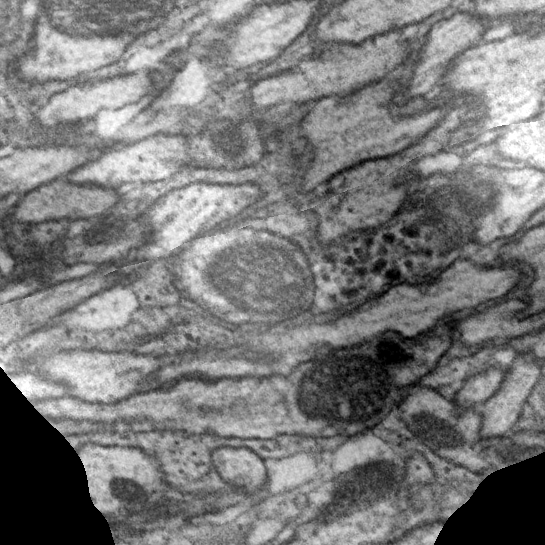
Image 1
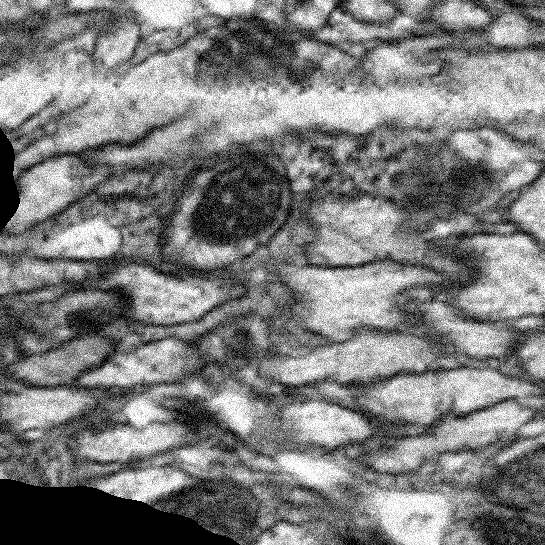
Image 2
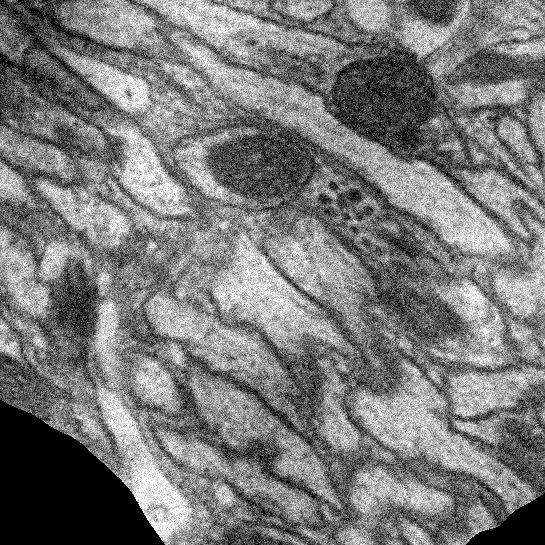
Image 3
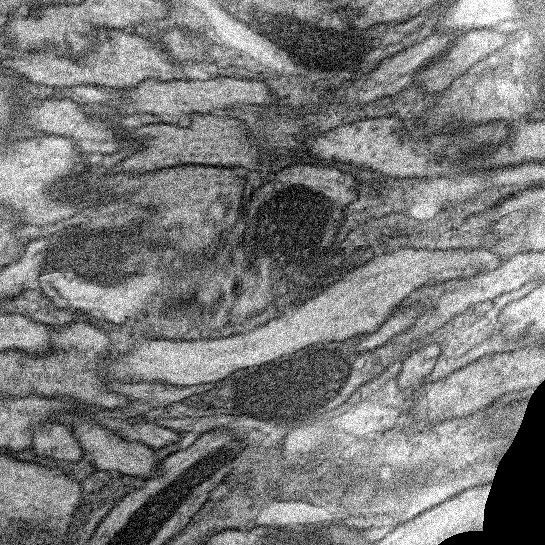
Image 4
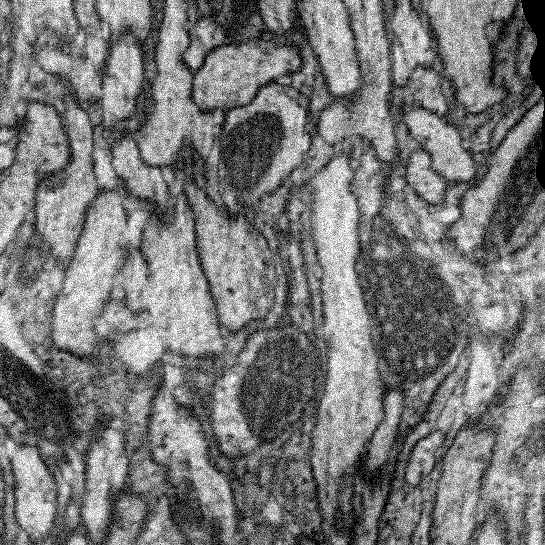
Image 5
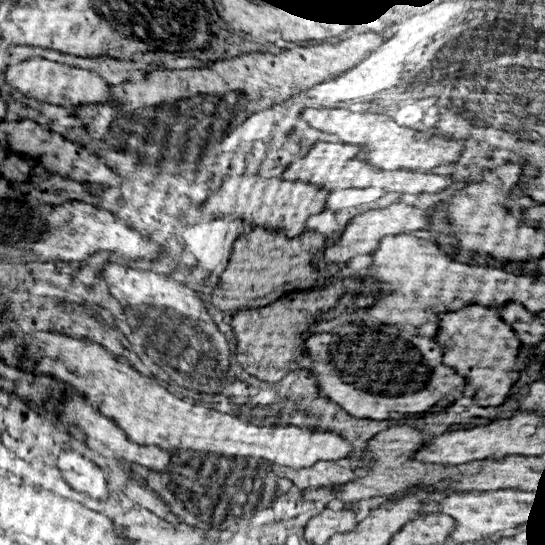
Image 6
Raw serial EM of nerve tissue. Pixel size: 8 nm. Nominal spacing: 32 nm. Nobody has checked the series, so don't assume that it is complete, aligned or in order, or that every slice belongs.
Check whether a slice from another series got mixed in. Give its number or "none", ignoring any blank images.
none

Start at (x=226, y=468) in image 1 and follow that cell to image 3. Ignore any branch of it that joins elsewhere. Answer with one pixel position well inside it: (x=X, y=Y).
(x=303, y=7)

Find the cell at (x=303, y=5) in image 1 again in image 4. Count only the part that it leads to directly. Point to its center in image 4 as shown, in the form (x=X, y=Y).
(x=186, y=48)

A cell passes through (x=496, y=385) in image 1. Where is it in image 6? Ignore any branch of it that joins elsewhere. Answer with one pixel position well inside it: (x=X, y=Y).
(x=319, y=530)

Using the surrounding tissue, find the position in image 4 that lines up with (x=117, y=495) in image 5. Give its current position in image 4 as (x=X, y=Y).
(x=424, y=70)

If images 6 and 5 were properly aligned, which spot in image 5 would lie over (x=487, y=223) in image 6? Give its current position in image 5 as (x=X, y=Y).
(x=115, y=102)

